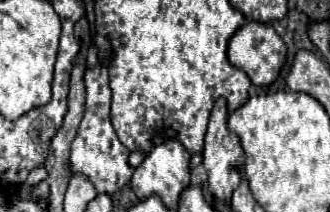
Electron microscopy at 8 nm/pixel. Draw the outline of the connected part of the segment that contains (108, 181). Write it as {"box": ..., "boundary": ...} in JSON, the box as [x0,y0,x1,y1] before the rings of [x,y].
{"box":[71,67,133,195],"boundary":[[[95,67],[85,71],[85,87],[87,87],[87,101],[85,101],[85,113],[77,131],[77,137],[71,147],[71,173],[83,173],[87,179],[95,185],[99,193],[113,195],[121,187],[125,187],[131,181],[133,167],[129,167],[127,157],[129,149],[117,139],[117,133],[109,119],[111,109],[111,87],[109,87],[109,75],[107,67]]]}

